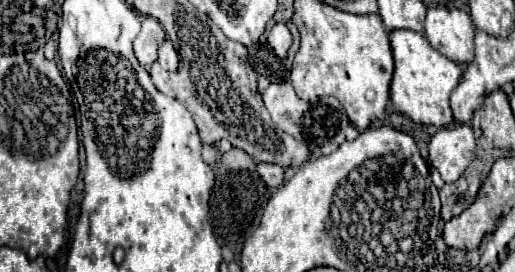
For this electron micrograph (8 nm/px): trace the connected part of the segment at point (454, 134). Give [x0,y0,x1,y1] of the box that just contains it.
[430,125,476,183]

